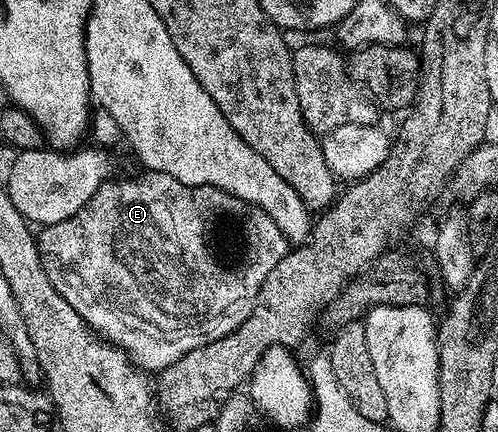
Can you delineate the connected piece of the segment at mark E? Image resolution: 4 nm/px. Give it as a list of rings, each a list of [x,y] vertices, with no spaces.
[[[152,172],[141,174],[139,178],[121,178],[118,182],[105,181],[85,207],[79,208],[69,219],[44,227],[40,231],[42,234],[36,235],[37,251],[41,253],[41,263],[51,279],[51,284],[55,284],[55,292],[59,292],[59,296],[63,296],[63,300],[67,300],[67,304],[71,304],[71,308],[75,308],[75,312],[83,316],[83,320],[93,331],[100,334],[106,342],[112,342],[125,351],[142,370],[160,372],[175,364],[179,356],[187,356],[187,352],[203,344],[211,344],[239,328],[239,324],[247,320],[259,296],[263,280],[267,280],[271,268],[275,268],[275,264],[279,264],[279,260],[283,260],[283,256],[289,253],[291,243],[279,228],[279,224],[275,224],[275,220],[271,220],[271,216],[267,216],[267,212],[263,212],[263,208],[255,204],[239,200],[235,195],[214,186],[188,186],[175,180],[175,176]]]

